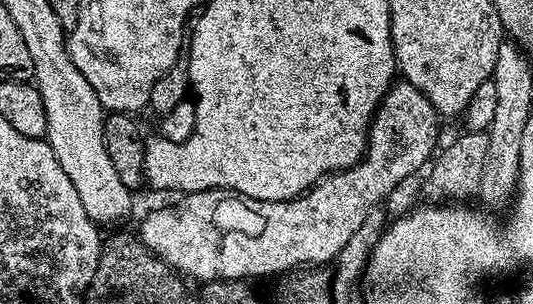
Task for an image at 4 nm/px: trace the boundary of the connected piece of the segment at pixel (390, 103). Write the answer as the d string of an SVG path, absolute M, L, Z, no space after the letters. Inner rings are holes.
M405 81L395 82L374 113L365 156L355 167L327 175L295 199L275 203L259 199L247 201L243 196L221 187L191 191L183 194L175 207L158 207L148 212L142 219L142 228L136 231L137 238L147 251L187 280L254 281L257 275L277 277L307 265L329 264L351 240L352 233L359 229L366 215L379 206L378 202L388 198L409 175L416 174L418 170L421 172L431 162L436 151L434 142L438 139L438 122L438 112L424 93L420 93L420 89Z

